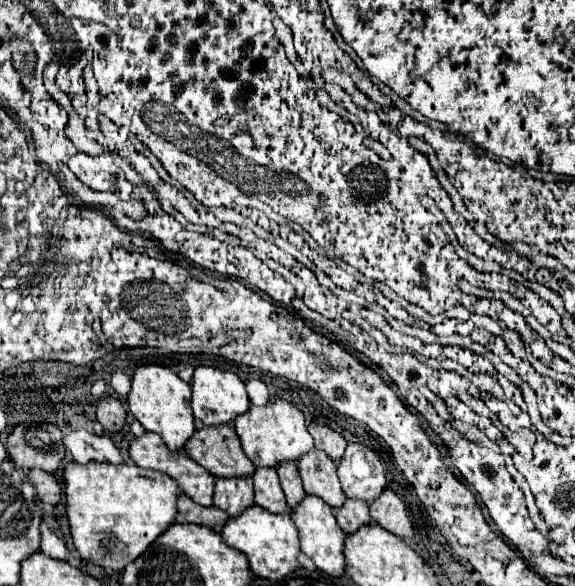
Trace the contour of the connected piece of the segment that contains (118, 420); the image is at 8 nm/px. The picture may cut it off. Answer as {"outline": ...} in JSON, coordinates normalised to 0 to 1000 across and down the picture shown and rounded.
{"outline":[[[184,679],[170,686],[167,717],[177,724],[184,741],[202,741],[219,724],[219,700],[212,696],[212,686],[202,679]]]}

